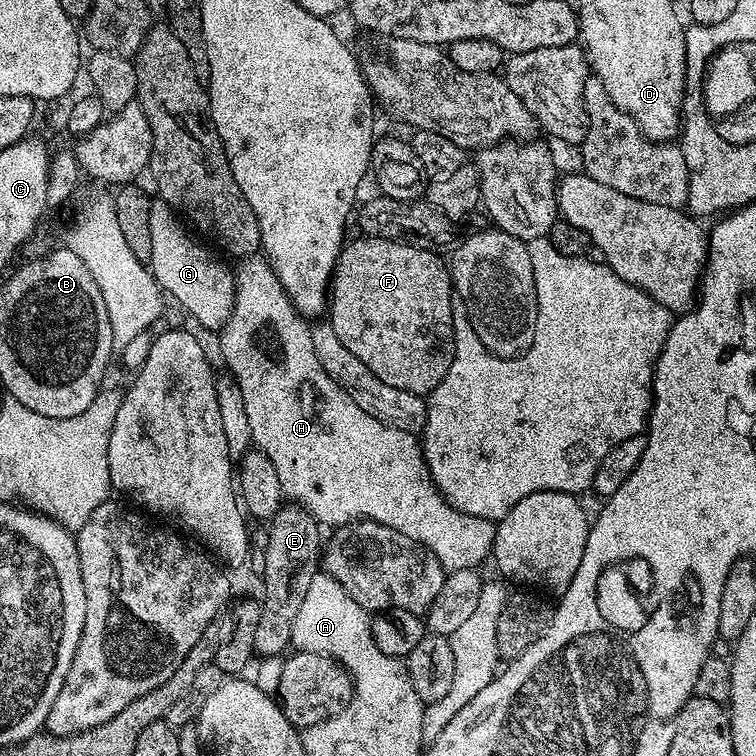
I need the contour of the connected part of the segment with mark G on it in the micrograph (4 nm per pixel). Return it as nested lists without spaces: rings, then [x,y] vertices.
[[[153,199],[150,206],[150,258],[147,261],[152,276],[160,283],[161,292],[171,299],[173,296],[202,327],[219,330],[232,313],[228,309],[228,279],[234,272],[219,260],[219,255],[211,256],[203,246],[166,201]]]

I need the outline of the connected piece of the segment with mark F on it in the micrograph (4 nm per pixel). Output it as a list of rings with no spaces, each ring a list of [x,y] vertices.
[[[377,236],[359,238],[360,240],[349,239],[344,247],[340,249],[340,256],[336,259],[336,269],[332,271],[332,283],[330,285],[330,295],[326,309],[327,319],[330,321],[334,334],[338,334],[338,342],[358,358],[358,362],[363,362],[365,366],[370,366],[386,386],[398,386],[398,390],[410,390],[410,394],[418,394],[427,397],[446,378],[446,370],[454,367],[452,352],[454,350],[454,334],[457,329],[452,325],[452,300],[454,304],[454,289],[452,286],[452,274],[447,263],[444,264],[439,255],[430,250],[416,248],[413,244],[406,244],[403,240],[383,240]]]

